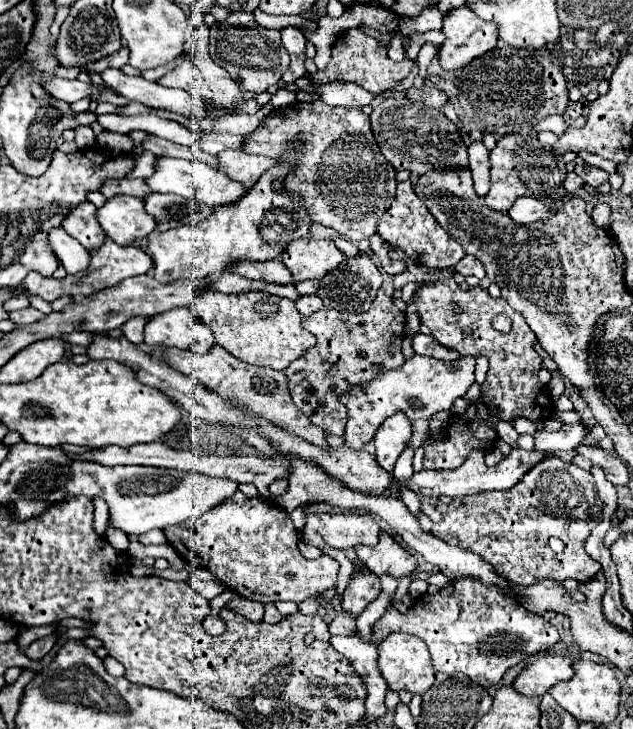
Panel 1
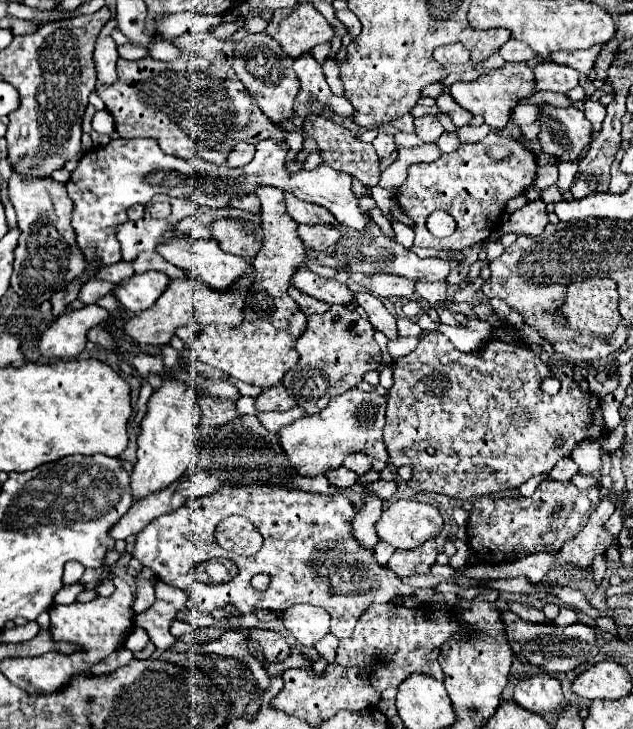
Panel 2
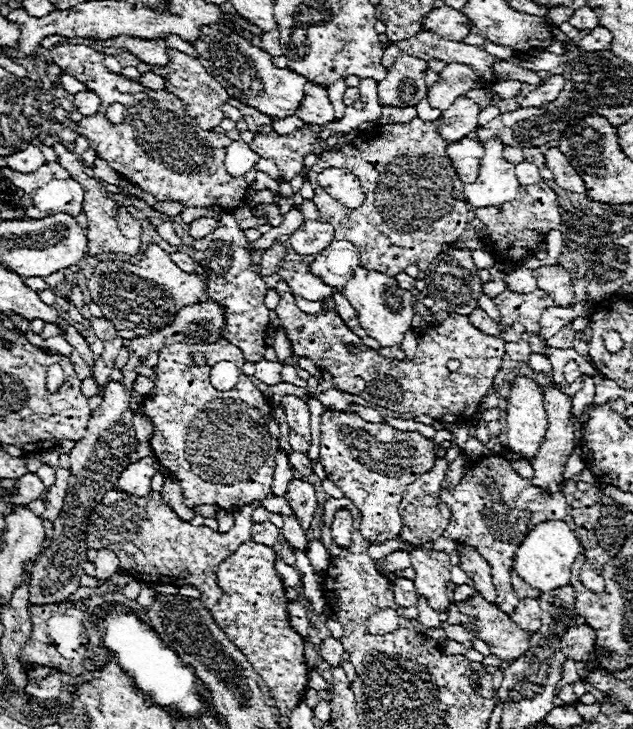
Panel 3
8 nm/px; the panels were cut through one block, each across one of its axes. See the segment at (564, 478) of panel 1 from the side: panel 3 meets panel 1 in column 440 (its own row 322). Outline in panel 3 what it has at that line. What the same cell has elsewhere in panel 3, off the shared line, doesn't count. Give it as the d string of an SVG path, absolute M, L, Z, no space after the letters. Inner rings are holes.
M506 288L502 294L494 298L496 308L500 310L500 318L506 326L512 326L514 320L520 320L526 332L536 334L540 328L542 310L554 306L554 300L544 290L535 290L528 294L518 294Z

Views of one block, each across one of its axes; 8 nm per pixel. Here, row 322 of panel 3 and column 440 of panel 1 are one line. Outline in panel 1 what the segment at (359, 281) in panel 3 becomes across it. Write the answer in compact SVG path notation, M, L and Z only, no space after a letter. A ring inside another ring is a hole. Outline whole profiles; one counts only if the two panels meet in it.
M412 356L400 368L388 370L368 382L350 386L338 400L346 406L348 422L344 430L344 444L352 450L362 450L378 432L380 424L396 414L404 412L412 422L420 418L432 418L436 412L448 412L456 398L464 396L474 384L474 358L462 356L456 362L444 362L430 356Z

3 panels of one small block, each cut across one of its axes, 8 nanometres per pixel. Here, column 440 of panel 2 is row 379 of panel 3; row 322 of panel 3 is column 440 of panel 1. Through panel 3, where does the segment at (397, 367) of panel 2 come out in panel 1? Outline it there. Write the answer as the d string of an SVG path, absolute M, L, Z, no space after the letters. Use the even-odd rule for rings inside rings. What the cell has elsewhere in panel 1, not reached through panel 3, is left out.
M450 278L450 280L440 280L440 282L434 282L434 284L428 284L428 286L420 288L416 304L418 304L418 310L420 310L422 324L426 324L432 330L432 336L438 344L442 344L446 348L452 348L452 350L458 350L462 356L486 356L486 358L490 358L490 370L488 370L488 376L482 384L482 394L480 394L478 404L470 404L464 414L451 415L448 428L446 428L446 438L436 440L432 444L426 442L424 460L422 460L426 470L454 470L454 468L460 468L464 464L470 450L482 450L482 452L490 450L498 440L498 432L496 432L498 420L514 422L516 418L526 418L526 420L532 420L532 422L540 422L540 420L548 420L552 416L554 404L552 404L552 400L546 392L546 386L540 384L540 380L538 380L538 370L542 368L542 358L534 350L536 338L534 338L534 332L530 330L530 326L526 326L524 318L516 310L512 310L508 304L506 304L506 316L514 324L512 332L510 334L500 334L490 324L496 314L504 312L504 300L502 298L496 300L496 298L488 296L488 292L482 290L482 288L462 290L454 282L454 278ZM454 308L460 308L462 314L456 316Z

